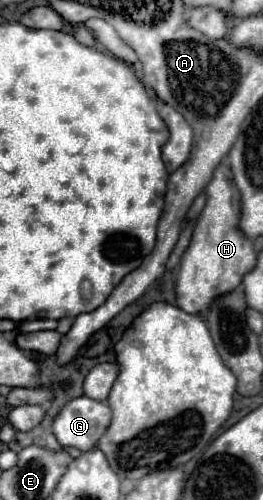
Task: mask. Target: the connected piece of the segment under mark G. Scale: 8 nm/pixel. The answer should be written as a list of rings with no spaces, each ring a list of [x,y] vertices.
[[[81,395],[81,397],[69,401],[61,409],[61,413],[55,417],[55,421],[53,421],[53,433],[55,433],[57,441],[63,447],[77,447],[81,451],[87,451],[105,433],[105,429],[109,427],[109,421],[111,421],[111,409],[109,409],[109,405],[105,401],[95,401],[95,399],[89,399],[89,397]]]

